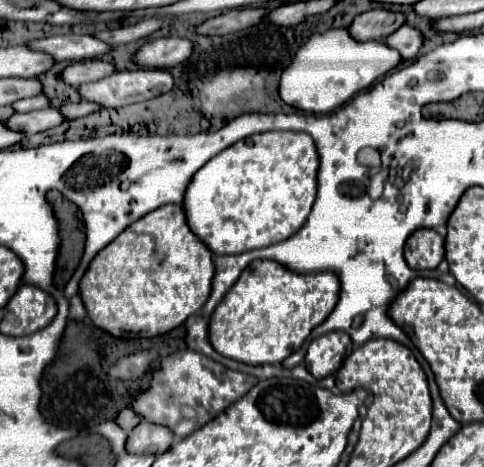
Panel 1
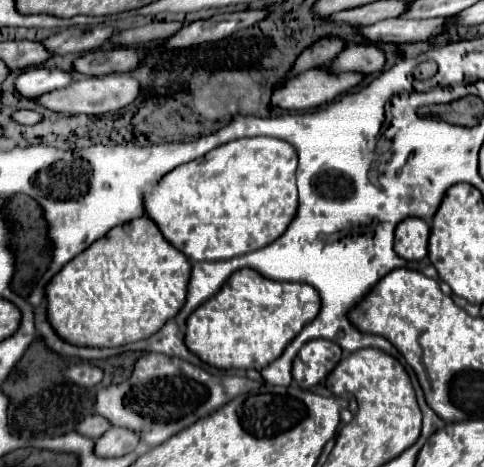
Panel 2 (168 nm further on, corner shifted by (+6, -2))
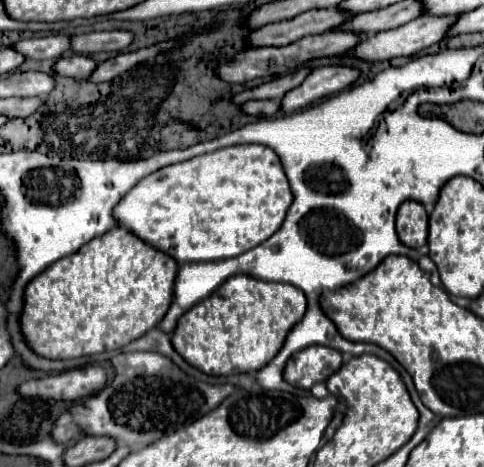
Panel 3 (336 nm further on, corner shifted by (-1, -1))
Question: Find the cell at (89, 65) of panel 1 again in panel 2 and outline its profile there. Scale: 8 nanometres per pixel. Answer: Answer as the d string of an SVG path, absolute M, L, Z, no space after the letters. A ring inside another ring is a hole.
M29 68L15 80L15 90L25 96L33 98L39 94L47 94L57 88L65 88L71 84L71 74L59 68Z

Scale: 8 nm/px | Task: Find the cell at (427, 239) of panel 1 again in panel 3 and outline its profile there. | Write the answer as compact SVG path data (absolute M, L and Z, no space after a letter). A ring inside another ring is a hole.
M404 201L396 215L396 229L400 241L410 247L418 249L424 247L428 241L428 213L416 201Z

